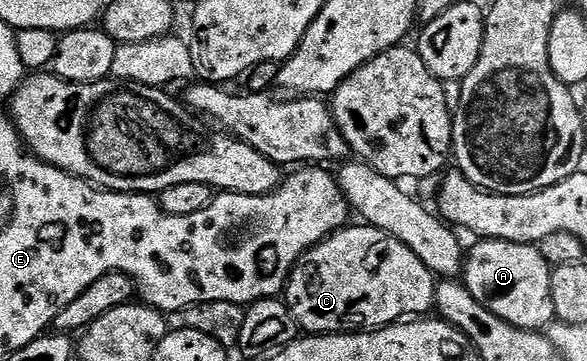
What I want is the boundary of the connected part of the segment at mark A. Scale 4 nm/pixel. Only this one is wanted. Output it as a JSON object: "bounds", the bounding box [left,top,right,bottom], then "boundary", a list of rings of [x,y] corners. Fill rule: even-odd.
{"bounds":[463,239,554,331],"boundary":[[[481,239],[463,257],[463,283],[487,311],[516,329],[545,331],[554,323],[551,303],[551,266],[537,245]]]}

